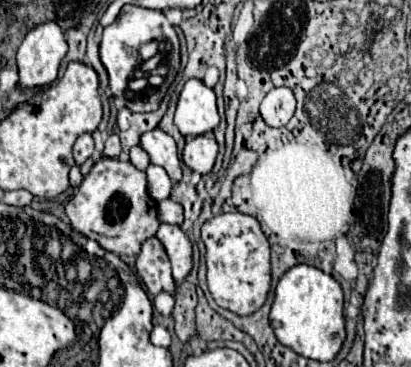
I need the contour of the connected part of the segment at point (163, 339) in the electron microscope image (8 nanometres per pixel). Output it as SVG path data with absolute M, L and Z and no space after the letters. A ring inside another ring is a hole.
M156 325L150 331L150 343L158 345L158 347L170 347L170 333L166 331L164 325Z

